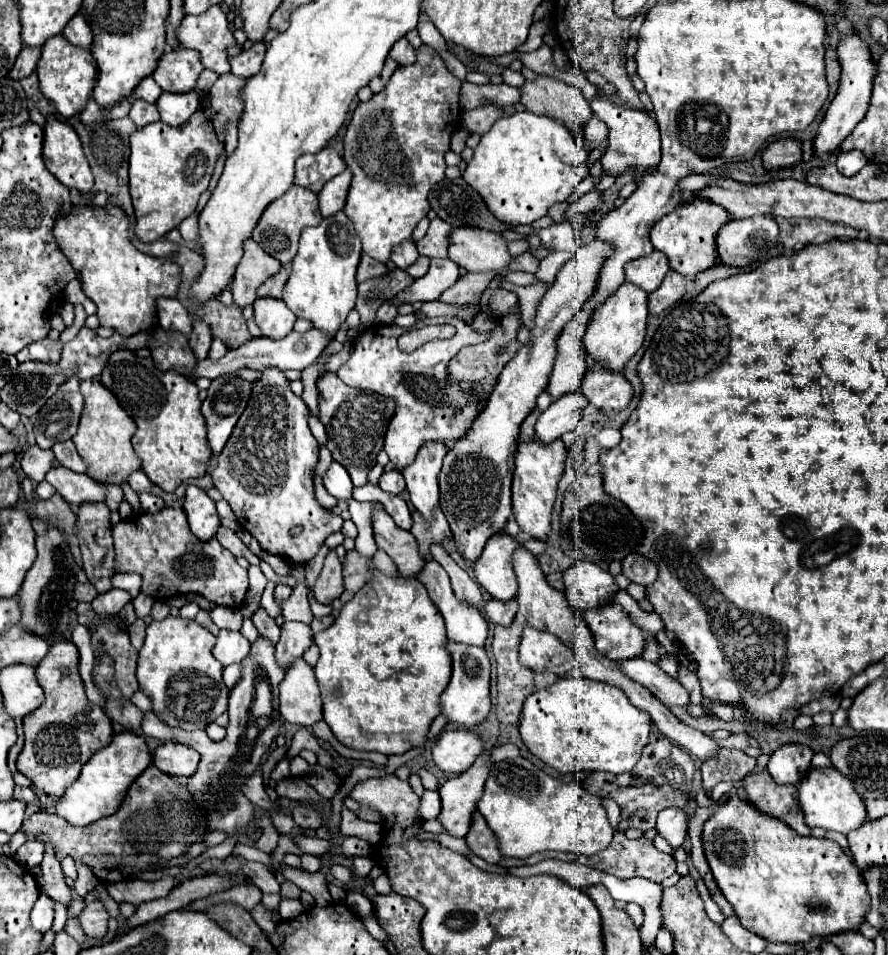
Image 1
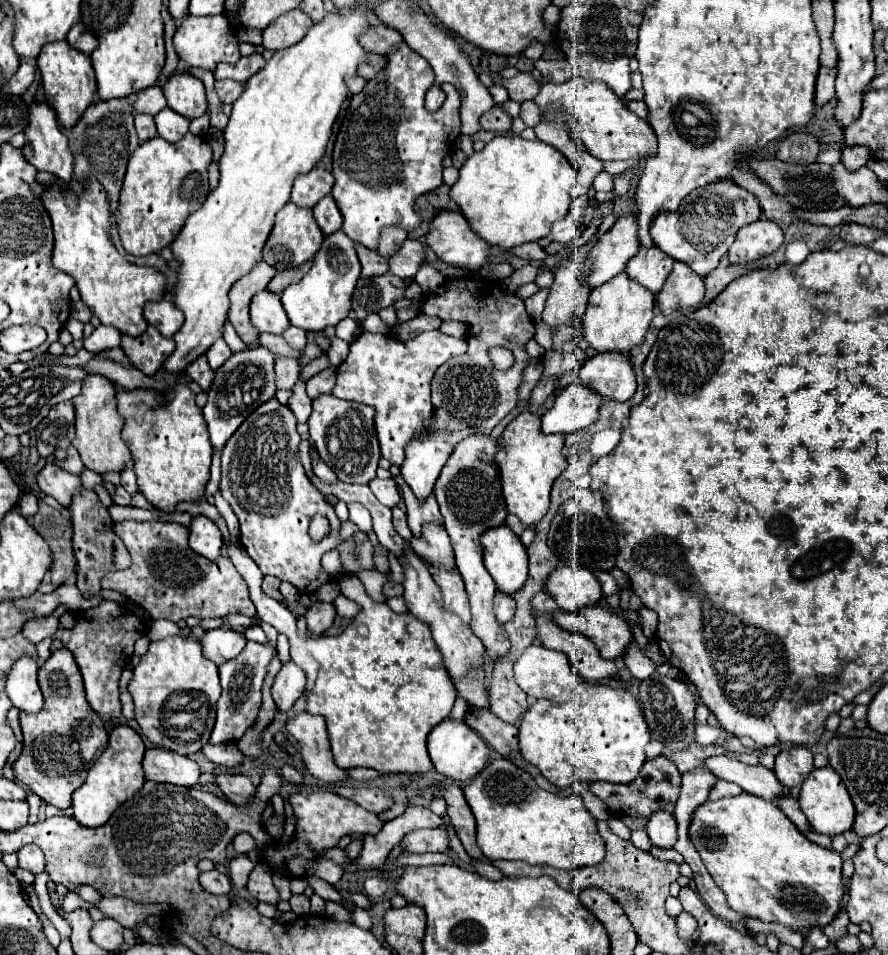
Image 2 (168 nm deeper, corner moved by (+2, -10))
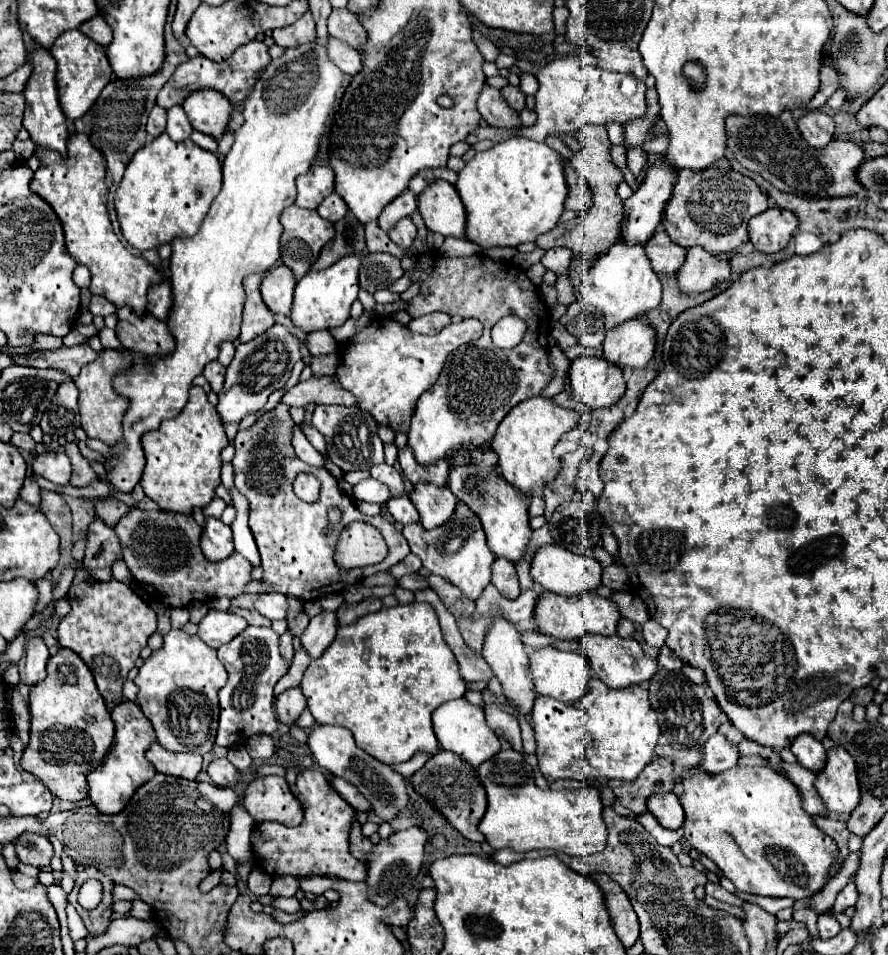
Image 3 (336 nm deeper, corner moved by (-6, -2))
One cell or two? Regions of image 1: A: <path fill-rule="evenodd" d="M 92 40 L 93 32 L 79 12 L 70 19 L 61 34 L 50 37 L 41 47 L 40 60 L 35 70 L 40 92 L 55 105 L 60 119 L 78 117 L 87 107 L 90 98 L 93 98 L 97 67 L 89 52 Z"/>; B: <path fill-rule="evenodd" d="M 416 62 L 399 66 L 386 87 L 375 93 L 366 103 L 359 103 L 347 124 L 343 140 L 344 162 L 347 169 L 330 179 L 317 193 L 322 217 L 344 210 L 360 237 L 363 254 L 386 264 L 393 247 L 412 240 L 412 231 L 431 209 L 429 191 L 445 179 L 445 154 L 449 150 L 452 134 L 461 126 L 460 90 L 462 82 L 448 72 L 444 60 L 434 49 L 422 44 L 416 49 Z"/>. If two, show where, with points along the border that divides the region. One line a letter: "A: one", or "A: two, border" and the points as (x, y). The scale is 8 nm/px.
A: two, border (61, 33), (71, 44), (82, 46), (88, 50)
B: two, border (347, 167), (352, 176), (344, 201), (344, 209)

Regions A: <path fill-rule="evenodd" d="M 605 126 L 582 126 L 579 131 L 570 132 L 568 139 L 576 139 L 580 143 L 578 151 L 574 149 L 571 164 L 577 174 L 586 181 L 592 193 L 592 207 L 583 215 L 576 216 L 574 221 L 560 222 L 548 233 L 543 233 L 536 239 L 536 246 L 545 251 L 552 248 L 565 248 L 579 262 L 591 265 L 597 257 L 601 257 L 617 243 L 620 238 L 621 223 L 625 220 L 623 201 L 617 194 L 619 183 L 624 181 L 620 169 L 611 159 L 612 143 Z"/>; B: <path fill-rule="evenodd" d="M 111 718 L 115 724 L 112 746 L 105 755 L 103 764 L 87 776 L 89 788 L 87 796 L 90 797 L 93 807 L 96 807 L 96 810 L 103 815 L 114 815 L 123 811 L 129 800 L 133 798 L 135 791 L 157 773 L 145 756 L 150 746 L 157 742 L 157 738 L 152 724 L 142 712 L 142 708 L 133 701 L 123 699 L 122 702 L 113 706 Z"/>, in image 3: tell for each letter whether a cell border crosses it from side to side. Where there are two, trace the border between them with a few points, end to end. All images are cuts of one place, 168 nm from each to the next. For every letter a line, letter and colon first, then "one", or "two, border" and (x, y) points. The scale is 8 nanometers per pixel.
A: one
B: one

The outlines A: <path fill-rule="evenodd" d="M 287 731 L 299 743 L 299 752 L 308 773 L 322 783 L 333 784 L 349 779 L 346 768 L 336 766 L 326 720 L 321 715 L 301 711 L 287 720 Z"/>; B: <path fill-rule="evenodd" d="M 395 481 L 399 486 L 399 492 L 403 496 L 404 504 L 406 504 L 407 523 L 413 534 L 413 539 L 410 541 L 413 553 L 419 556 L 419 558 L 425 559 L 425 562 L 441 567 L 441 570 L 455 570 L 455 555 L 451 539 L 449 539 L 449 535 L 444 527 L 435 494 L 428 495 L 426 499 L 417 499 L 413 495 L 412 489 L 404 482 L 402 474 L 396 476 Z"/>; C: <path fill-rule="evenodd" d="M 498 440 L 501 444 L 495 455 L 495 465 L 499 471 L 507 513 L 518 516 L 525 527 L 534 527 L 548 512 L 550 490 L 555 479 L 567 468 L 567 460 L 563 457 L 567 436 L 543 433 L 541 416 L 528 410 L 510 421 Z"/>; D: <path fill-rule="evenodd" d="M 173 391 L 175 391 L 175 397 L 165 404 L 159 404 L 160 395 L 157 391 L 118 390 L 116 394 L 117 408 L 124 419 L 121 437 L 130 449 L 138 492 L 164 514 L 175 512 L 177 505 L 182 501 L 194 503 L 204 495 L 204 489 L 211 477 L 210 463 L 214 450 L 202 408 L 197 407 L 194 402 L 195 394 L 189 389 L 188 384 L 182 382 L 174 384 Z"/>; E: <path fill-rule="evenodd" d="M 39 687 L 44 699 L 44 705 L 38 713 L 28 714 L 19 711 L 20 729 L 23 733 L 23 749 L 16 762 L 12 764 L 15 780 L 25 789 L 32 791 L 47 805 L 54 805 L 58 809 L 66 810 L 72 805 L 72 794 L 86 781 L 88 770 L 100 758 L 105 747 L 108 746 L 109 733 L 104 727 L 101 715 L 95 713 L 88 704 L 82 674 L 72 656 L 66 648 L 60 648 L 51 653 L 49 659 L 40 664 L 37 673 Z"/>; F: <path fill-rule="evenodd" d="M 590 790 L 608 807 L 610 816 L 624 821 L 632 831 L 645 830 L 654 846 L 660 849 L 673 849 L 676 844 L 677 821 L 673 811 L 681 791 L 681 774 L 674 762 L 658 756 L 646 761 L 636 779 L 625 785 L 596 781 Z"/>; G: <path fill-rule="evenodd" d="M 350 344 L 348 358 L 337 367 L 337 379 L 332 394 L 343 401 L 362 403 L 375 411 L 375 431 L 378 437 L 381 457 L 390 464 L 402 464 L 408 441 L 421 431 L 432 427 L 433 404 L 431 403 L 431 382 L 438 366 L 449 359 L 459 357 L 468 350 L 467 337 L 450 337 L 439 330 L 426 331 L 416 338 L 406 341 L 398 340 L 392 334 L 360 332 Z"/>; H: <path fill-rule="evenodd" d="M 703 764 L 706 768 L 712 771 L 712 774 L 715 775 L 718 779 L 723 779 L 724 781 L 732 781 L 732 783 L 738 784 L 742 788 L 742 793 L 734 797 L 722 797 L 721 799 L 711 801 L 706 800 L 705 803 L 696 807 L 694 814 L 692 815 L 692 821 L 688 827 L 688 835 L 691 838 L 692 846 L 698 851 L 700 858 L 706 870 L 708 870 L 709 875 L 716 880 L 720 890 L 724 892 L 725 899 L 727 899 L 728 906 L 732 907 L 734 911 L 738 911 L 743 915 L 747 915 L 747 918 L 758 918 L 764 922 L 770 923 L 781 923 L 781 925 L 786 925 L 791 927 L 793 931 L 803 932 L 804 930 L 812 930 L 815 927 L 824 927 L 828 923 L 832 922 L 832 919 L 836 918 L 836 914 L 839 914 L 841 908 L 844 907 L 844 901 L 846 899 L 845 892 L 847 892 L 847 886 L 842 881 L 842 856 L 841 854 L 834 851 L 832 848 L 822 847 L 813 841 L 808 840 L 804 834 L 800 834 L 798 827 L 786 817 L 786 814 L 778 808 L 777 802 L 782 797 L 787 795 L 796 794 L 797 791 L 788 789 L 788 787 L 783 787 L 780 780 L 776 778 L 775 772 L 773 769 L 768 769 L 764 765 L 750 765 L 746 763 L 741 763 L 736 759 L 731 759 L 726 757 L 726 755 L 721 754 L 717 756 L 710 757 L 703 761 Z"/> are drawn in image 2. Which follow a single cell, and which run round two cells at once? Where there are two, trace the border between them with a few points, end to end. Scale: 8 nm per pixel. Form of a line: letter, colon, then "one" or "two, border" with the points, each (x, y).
A: one
B: two, border (442, 524), (426, 524), (418, 535), (413, 536)
C: one
D: one
E: one
F: two, border (672, 813), (667, 810), (657, 810), (647, 820), (645, 829)
G: one
H: two, border (743, 791), (745, 790), (776, 803)

